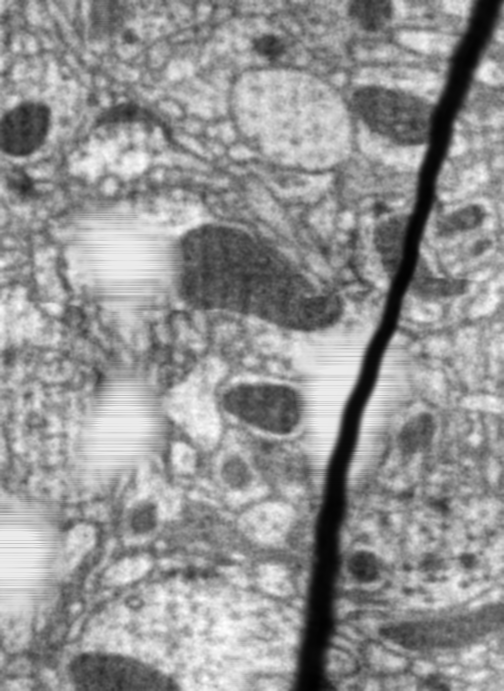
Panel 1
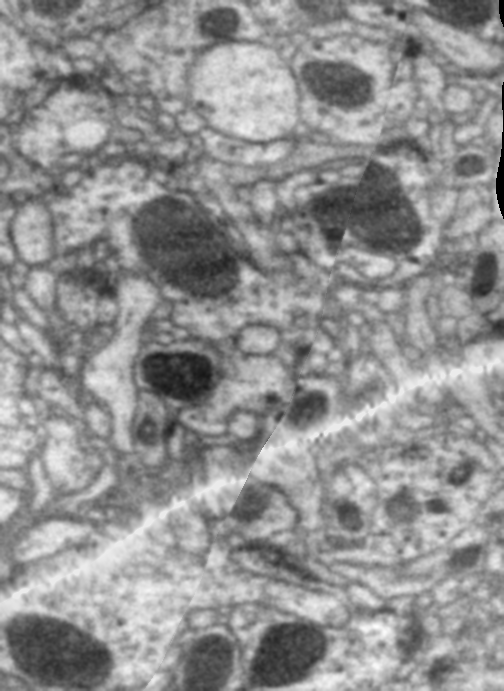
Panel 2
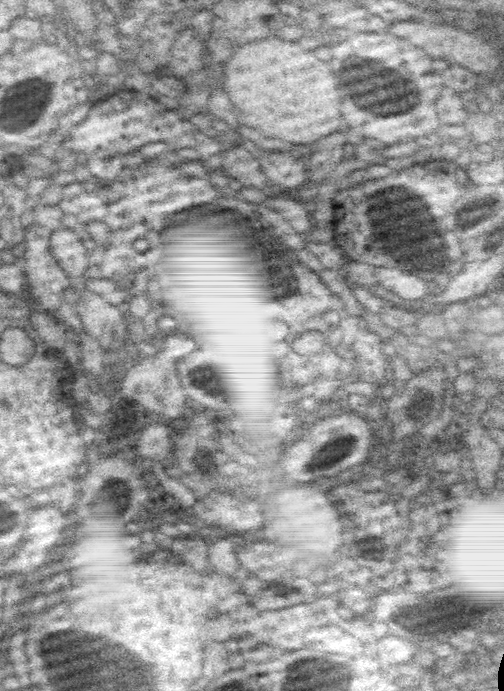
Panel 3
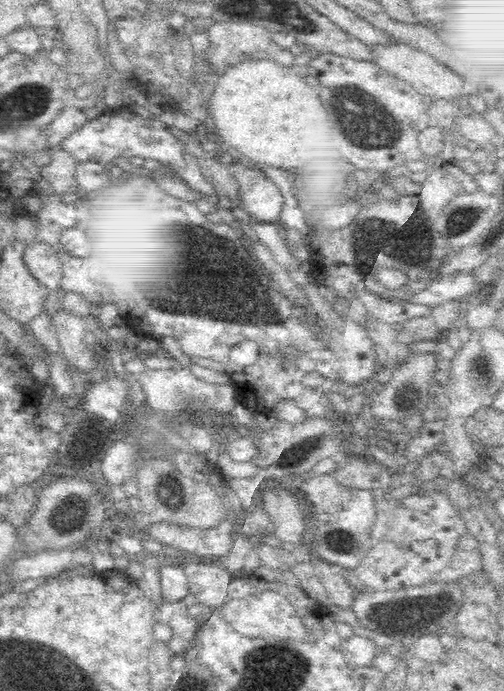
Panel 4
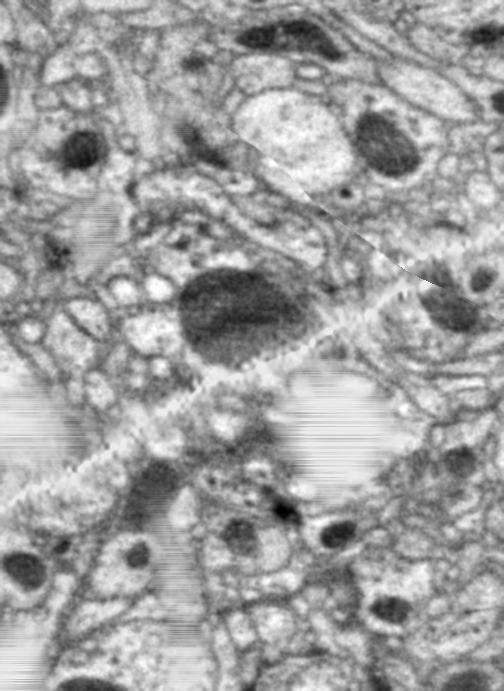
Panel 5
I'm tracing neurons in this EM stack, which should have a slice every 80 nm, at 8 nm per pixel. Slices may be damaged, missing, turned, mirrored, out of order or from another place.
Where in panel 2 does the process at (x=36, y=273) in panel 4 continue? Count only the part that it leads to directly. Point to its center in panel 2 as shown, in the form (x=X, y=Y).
(x=31, y=232)

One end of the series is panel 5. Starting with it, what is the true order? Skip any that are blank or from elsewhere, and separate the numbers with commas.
5, 4, 3, 1, 2

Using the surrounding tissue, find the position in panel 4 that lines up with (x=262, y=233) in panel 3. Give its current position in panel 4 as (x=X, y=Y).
(x=241, y=255)

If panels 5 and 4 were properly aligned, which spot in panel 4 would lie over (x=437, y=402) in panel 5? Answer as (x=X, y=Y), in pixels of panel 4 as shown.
(x=386, y=332)

